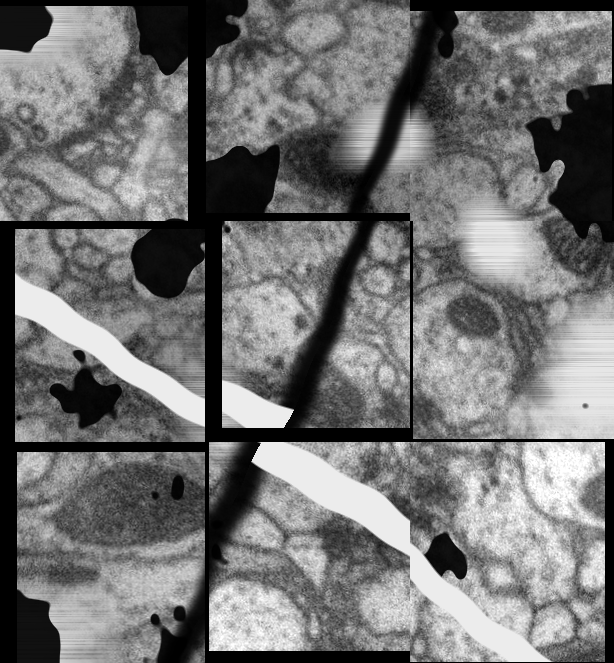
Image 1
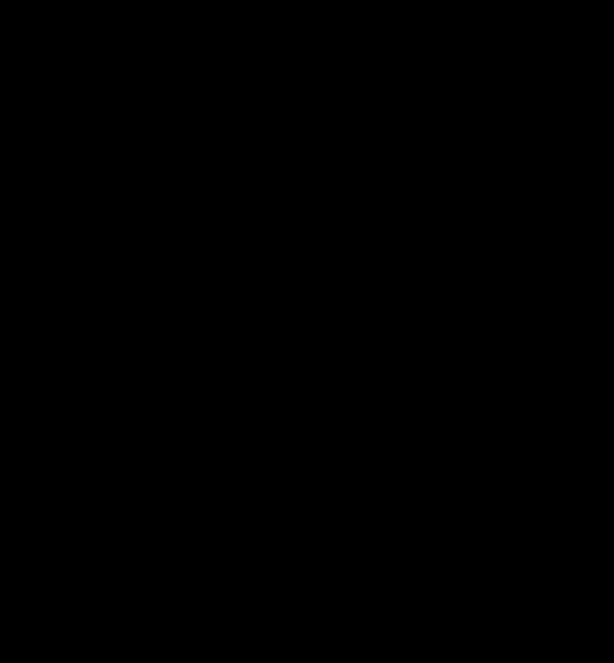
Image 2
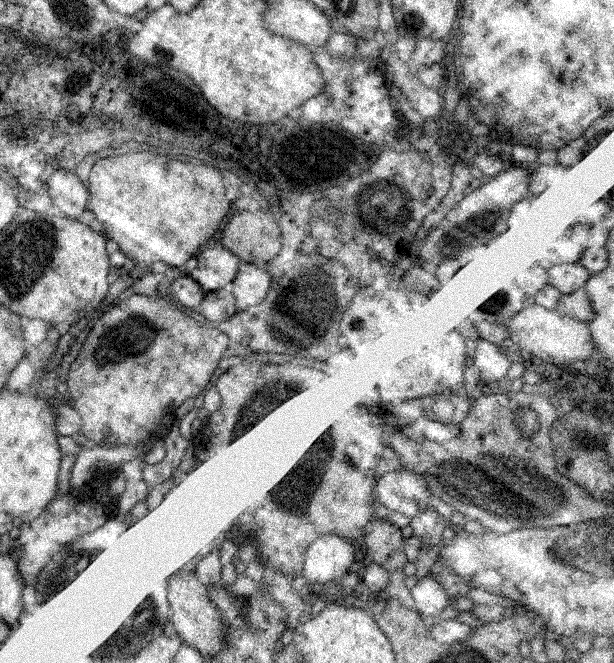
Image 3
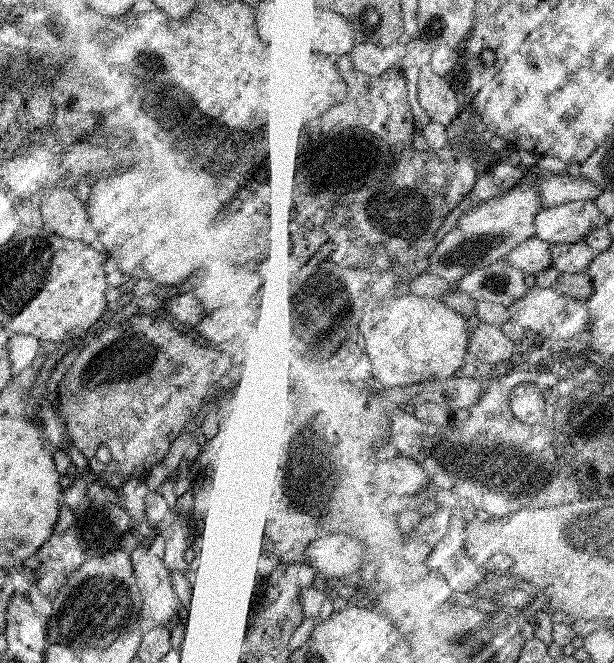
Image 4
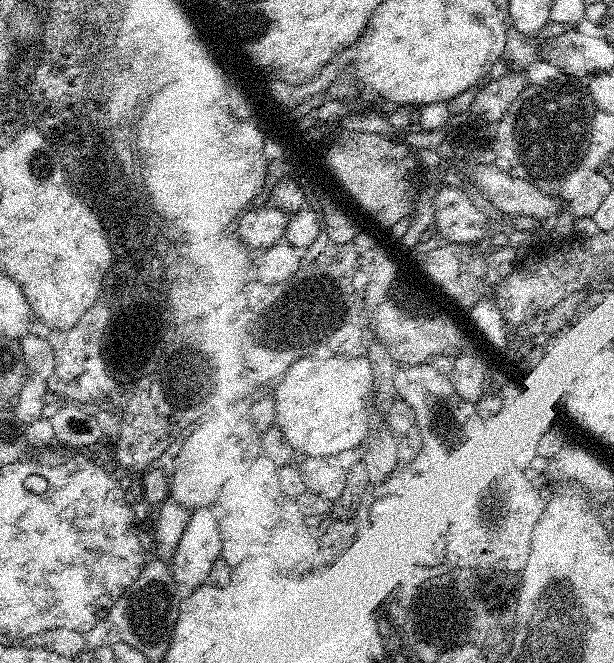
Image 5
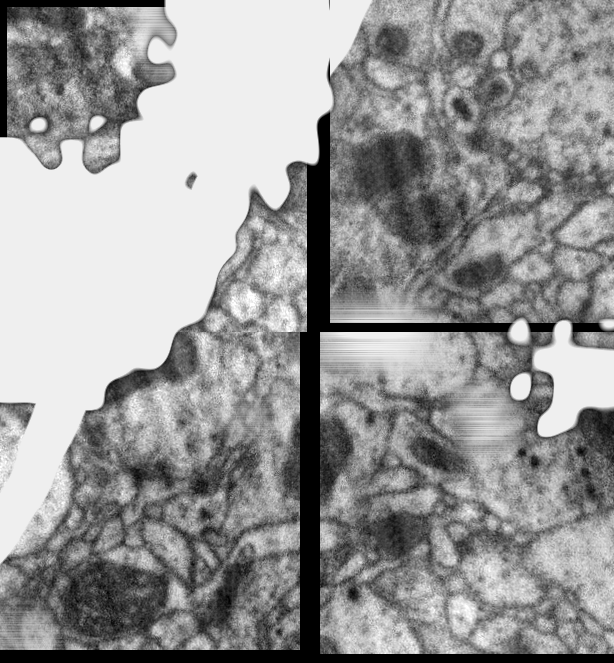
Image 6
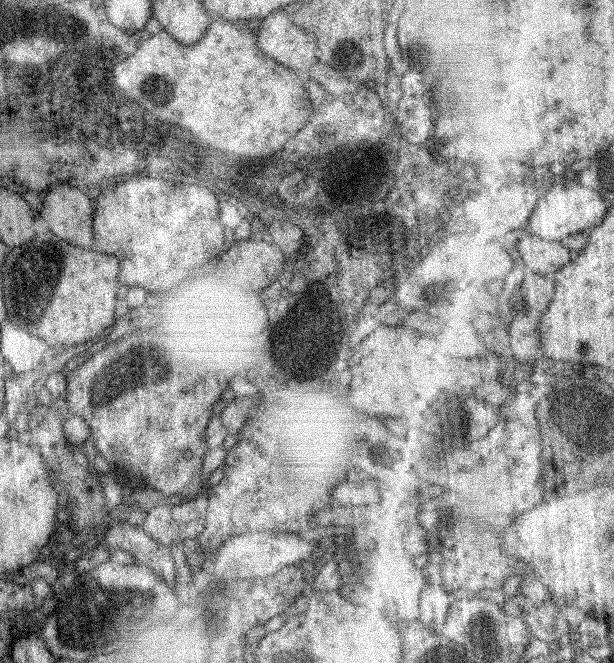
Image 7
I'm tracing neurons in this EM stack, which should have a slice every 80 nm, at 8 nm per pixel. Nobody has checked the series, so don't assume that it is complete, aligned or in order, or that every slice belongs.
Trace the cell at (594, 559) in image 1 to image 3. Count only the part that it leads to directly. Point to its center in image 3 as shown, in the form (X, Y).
(3, 586)

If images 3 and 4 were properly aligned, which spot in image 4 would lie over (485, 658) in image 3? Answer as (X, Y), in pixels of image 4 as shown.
(489, 642)

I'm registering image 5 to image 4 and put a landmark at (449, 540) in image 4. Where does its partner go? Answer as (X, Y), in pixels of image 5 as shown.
(564, 456)

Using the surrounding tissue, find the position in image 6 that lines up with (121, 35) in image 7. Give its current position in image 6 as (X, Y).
(112, 21)

